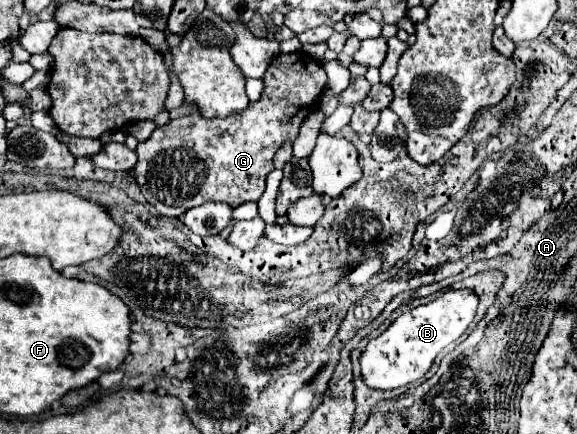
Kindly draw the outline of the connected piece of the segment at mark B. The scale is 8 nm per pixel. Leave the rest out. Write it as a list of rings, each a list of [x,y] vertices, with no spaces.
[[[446,291],[436,301],[410,309],[394,319],[384,333],[370,339],[360,355],[360,373],[364,385],[370,389],[396,389],[408,383],[416,383],[426,375],[434,357],[454,343],[466,327],[472,323],[478,307],[478,297],[468,291]]]

